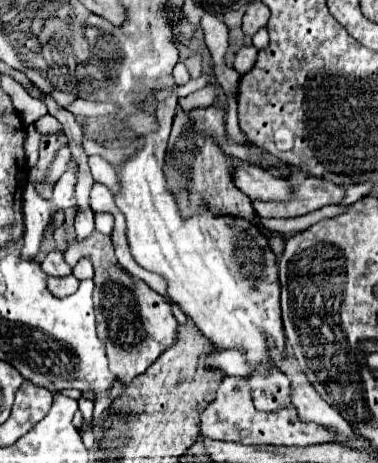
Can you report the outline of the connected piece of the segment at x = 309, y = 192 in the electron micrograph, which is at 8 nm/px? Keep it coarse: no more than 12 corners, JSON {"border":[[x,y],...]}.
{"border":[[294,172],[292,202],[254,202],[262,218],[294,218],[344,200],[334,182]]}

